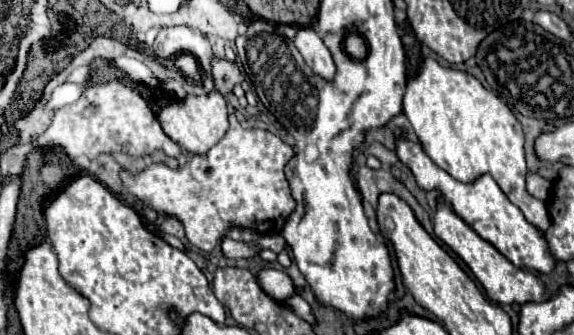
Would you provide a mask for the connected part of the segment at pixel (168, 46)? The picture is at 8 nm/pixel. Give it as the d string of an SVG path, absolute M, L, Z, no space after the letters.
M187 26L163 28L149 47L155 52L157 58L171 58L181 52L191 52L199 60L203 72L205 74L209 72L209 62L213 56L211 46L203 34L199 34Z

